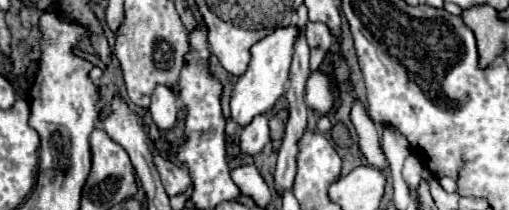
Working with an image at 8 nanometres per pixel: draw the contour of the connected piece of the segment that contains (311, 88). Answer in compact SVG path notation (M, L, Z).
M312 72L310 74L310 78L306 82L306 104L316 114L326 114L334 106L334 98L332 98L328 76L324 76L320 72Z

